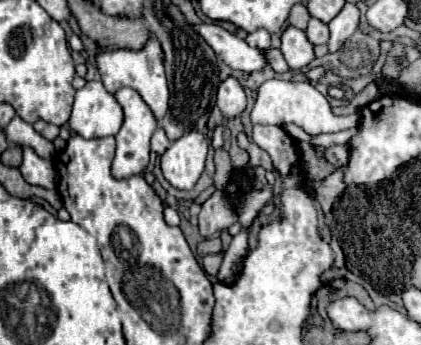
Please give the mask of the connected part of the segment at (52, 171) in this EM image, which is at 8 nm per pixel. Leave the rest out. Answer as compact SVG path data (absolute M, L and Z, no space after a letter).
M24 148L24 160L20 164L20 172L28 184L36 184L42 188L56 188L56 166L52 160L42 160L34 156L30 148Z

